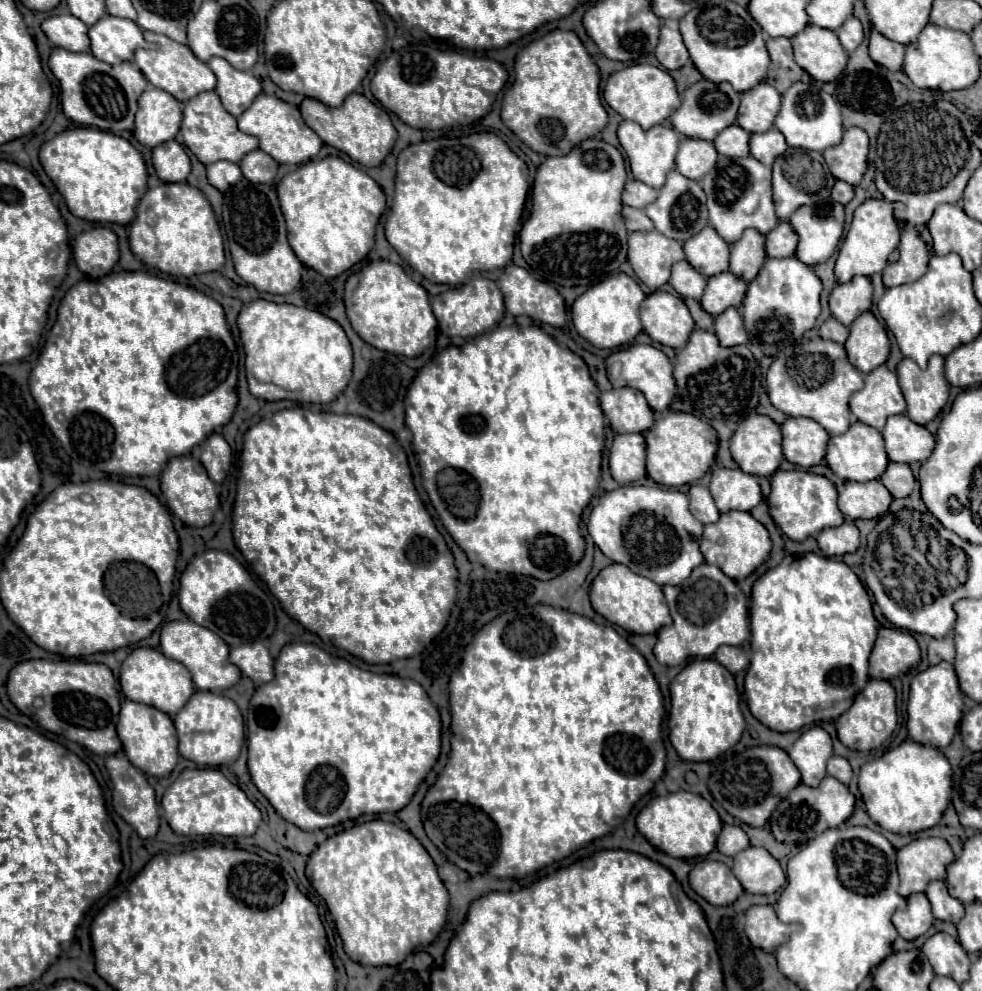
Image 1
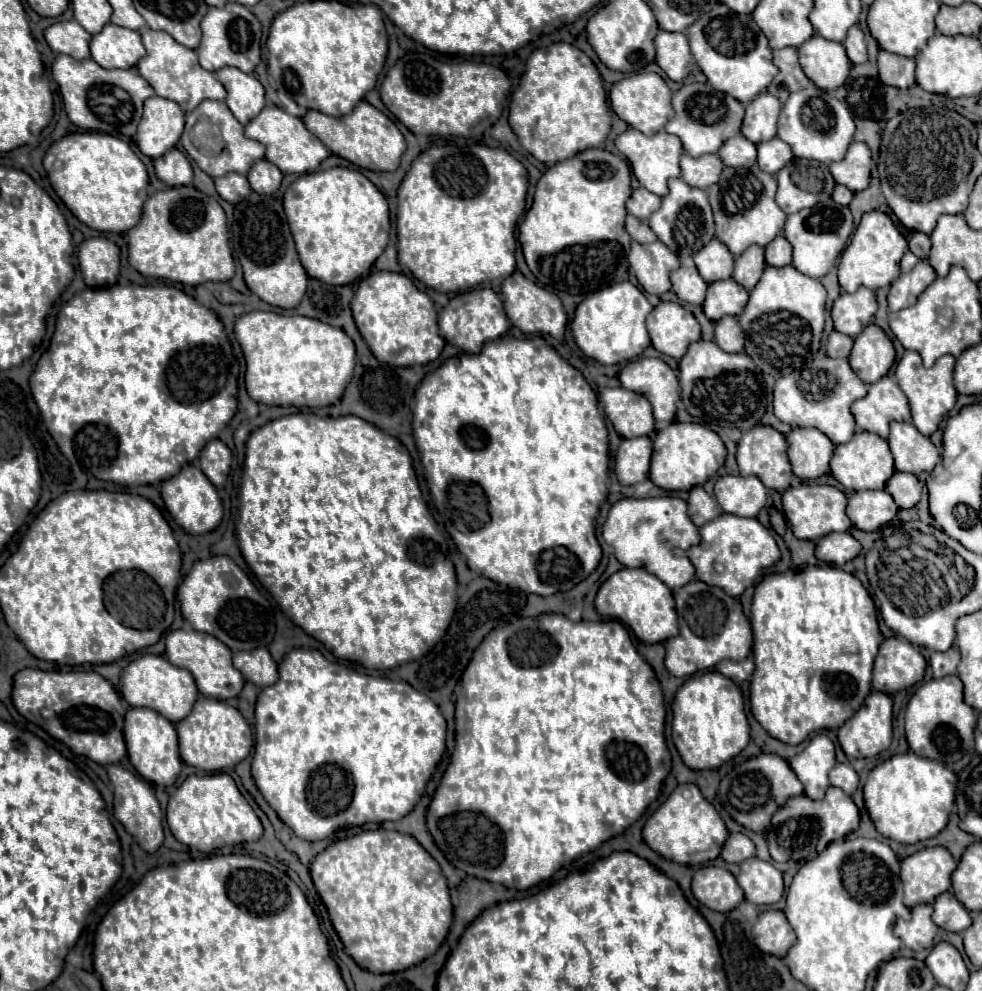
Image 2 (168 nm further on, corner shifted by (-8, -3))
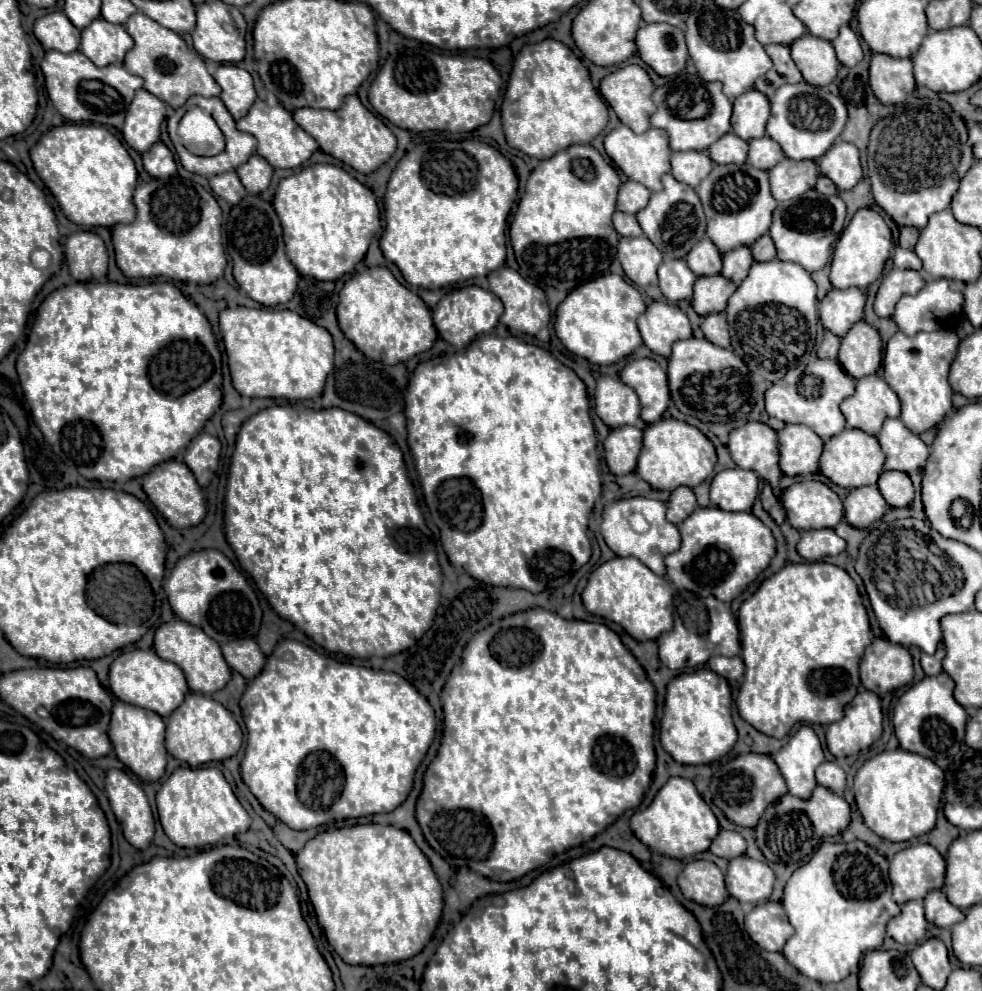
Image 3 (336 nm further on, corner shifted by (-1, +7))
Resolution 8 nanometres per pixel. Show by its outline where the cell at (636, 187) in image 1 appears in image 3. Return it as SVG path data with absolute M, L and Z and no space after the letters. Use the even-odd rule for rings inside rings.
M624 182L620 186L618 192L618 202L616 202L616 210L620 212L628 212L628 214L636 214L638 210L642 210L650 200L650 190L644 188L638 182Z

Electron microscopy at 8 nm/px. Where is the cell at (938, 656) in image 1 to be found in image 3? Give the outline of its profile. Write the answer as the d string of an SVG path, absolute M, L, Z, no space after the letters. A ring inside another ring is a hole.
M940 644L938 650L934 654L922 654L920 658L920 664L922 664L922 670L926 672L926 676L936 676L942 672L942 660L944 660L946 652L944 652L944 646Z

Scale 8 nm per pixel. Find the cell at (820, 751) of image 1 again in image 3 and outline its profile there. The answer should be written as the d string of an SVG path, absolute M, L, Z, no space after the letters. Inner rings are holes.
M800 726L788 744L772 756L772 760L786 780L788 792L800 800L808 800L816 786L814 770L824 762L822 744L816 732L810 726Z

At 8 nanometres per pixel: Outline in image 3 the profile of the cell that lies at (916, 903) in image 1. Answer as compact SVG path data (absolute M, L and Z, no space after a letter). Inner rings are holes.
M912 900L902 906L902 912L888 920L886 934L900 944L916 944L924 938L926 932L924 906L920 900Z

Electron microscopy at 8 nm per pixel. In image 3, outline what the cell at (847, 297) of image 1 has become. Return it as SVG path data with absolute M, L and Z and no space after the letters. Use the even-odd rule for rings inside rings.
M832 288L826 294L826 298L818 304L824 328L842 338L852 328L852 324L862 320L864 302L866 298L858 288L848 288L848 290Z

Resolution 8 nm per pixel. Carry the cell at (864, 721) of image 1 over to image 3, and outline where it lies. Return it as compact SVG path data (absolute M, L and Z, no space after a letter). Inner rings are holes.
M860 690L844 708L844 718L826 728L826 746L836 758L846 758L872 746L880 736L880 698L874 692Z

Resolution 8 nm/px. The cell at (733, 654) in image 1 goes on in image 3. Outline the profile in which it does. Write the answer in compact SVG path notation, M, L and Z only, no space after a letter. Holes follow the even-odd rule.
M714 656L706 662L706 668L710 668L712 672L724 676L729 682L738 681L744 674L744 662L740 656L732 656L732 658L726 658L726 656Z

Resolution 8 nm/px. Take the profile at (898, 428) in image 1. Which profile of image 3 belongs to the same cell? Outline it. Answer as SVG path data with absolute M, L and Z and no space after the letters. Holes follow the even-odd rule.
M900 418L884 420L878 442L886 454L884 470L898 470L910 474L926 466L928 446L920 440L920 436L912 434Z

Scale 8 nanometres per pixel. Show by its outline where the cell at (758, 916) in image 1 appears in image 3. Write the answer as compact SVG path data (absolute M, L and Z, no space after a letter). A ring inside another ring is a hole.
M762 902L754 906L744 920L748 936L764 950L782 952L786 940L792 936L794 928L788 922L784 906L780 902Z

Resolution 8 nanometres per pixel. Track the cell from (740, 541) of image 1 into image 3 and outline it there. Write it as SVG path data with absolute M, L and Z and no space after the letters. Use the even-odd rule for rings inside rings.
M696 508L678 530L682 546L666 556L666 576L678 590L688 590L696 596L714 596L722 602L732 602L768 568L776 554L776 540L770 528L752 512Z

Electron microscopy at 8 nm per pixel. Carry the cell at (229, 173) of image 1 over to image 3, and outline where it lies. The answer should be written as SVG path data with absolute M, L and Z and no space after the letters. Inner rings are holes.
M226 172L226 174L212 176L210 178L210 188L214 190L216 196L224 198L232 206L246 198L246 190L244 190L240 178L236 176L236 172Z

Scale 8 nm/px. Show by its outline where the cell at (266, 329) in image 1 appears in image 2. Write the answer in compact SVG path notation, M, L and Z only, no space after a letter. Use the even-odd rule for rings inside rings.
M257 310L239 316L235 336L247 360L247 392L255 402L267 406L323 408L337 402L353 378L353 340L345 330L321 320Z

